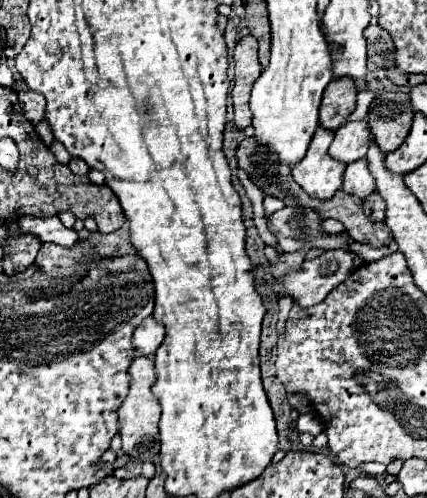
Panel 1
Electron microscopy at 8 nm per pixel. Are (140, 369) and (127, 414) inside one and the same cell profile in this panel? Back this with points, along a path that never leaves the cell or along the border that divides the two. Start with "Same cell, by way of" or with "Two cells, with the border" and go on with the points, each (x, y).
Same cell, by way of (135, 391)

